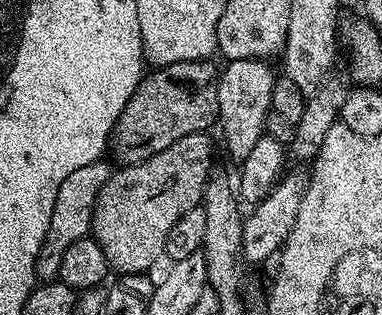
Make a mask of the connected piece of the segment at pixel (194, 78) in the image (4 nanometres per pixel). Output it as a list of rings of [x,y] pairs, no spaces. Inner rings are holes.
[[[213,59],[208,60],[189,60],[188,62],[172,62],[168,66],[163,68],[154,68],[150,73],[143,75],[142,81],[136,86],[136,90],[132,94],[132,98],[128,98],[128,102],[124,106],[124,110],[120,114],[120,118],[114,123],[114,131],[108,141],[109,147],[114,148],[114,156],[116,159],[120,160],[123,165],[140,163],[141,160],[147,159],[148,157],[159,154],[160,151],[168,149],[174,142],[184,138],[188,134],[196,134],[197,132],[205,133],[215,127],[216,121],[218,119],[218,78],[220,75],[219,65],[214,65],[215,61]]]

